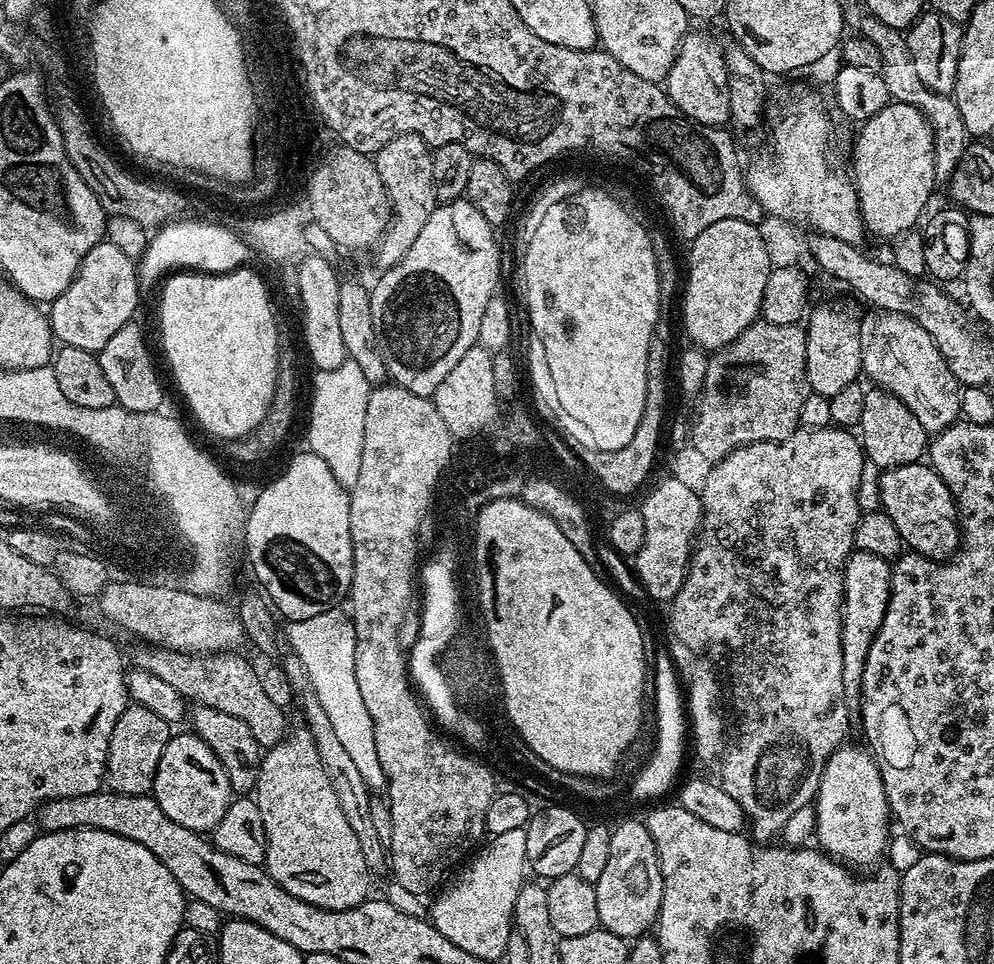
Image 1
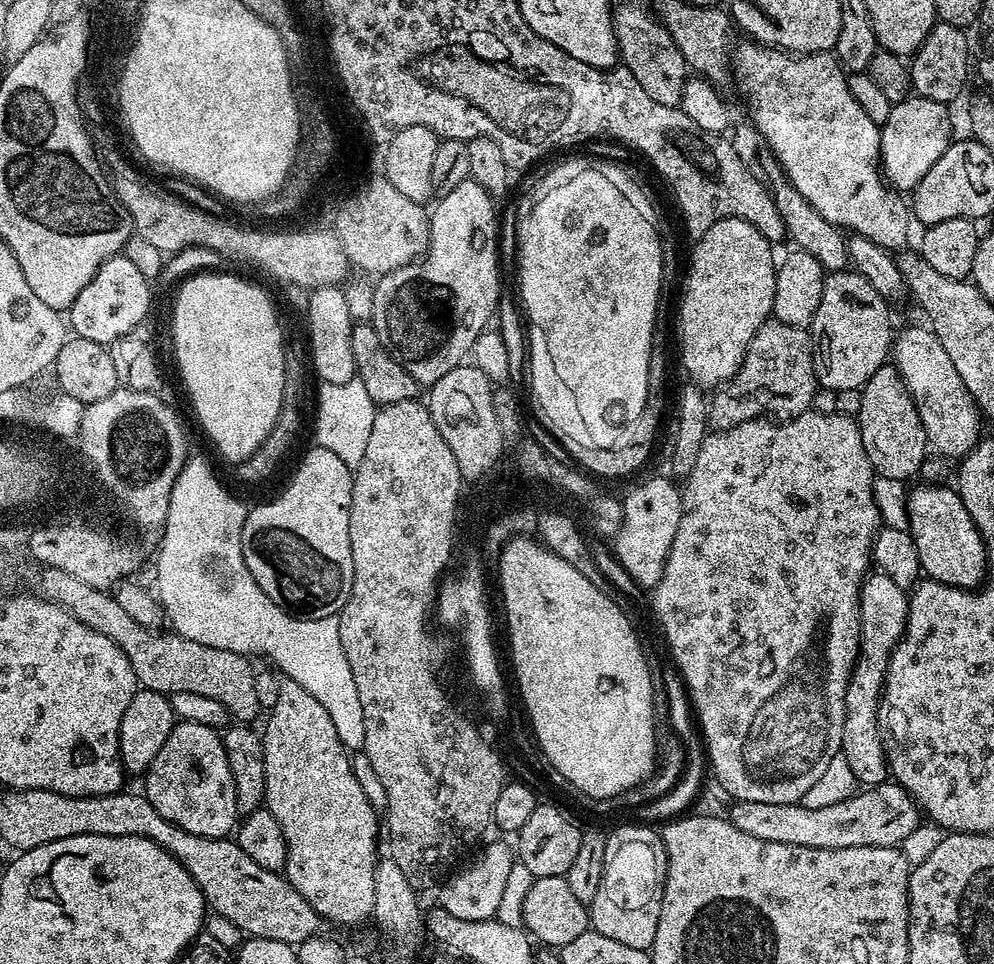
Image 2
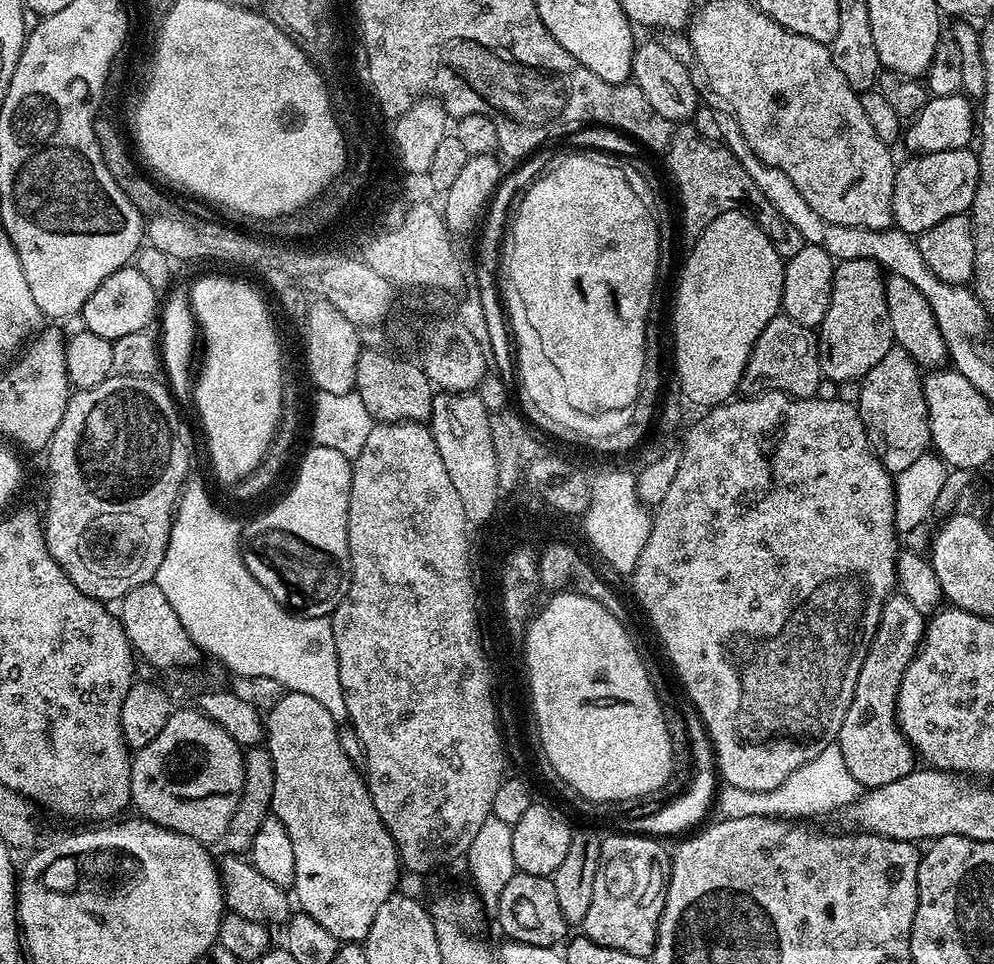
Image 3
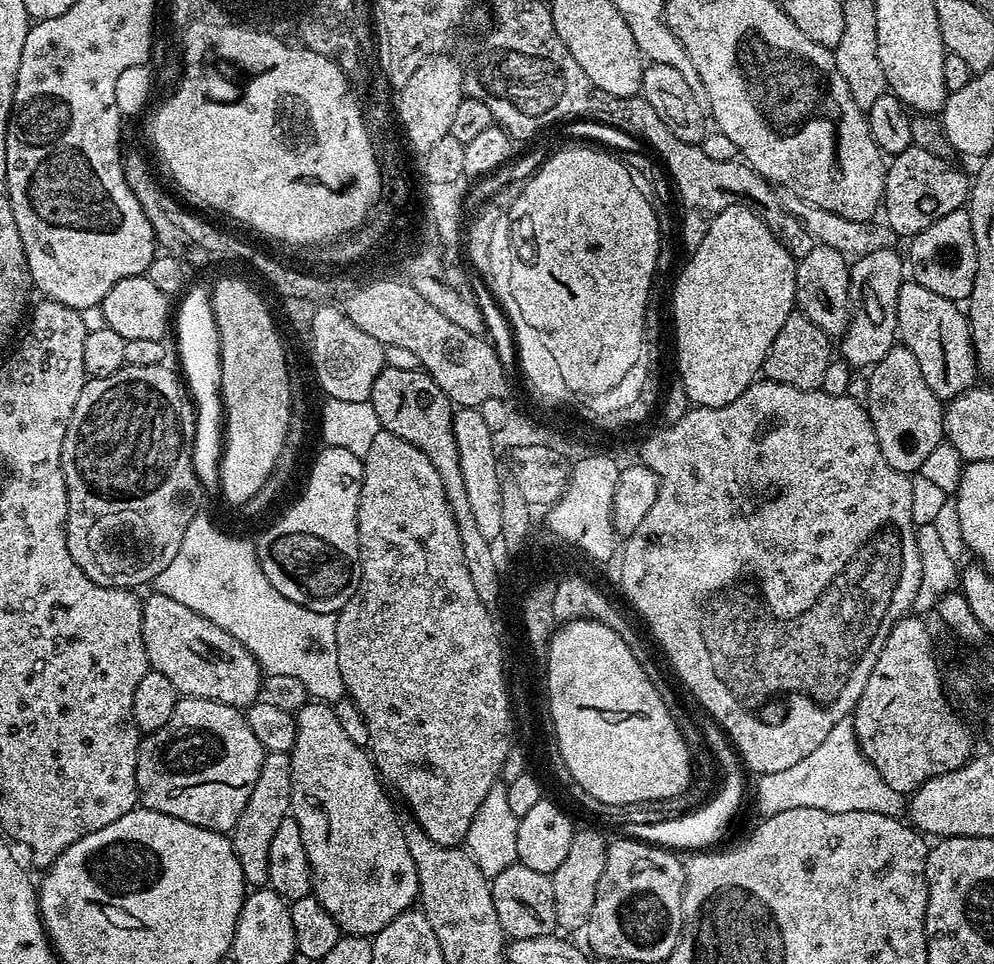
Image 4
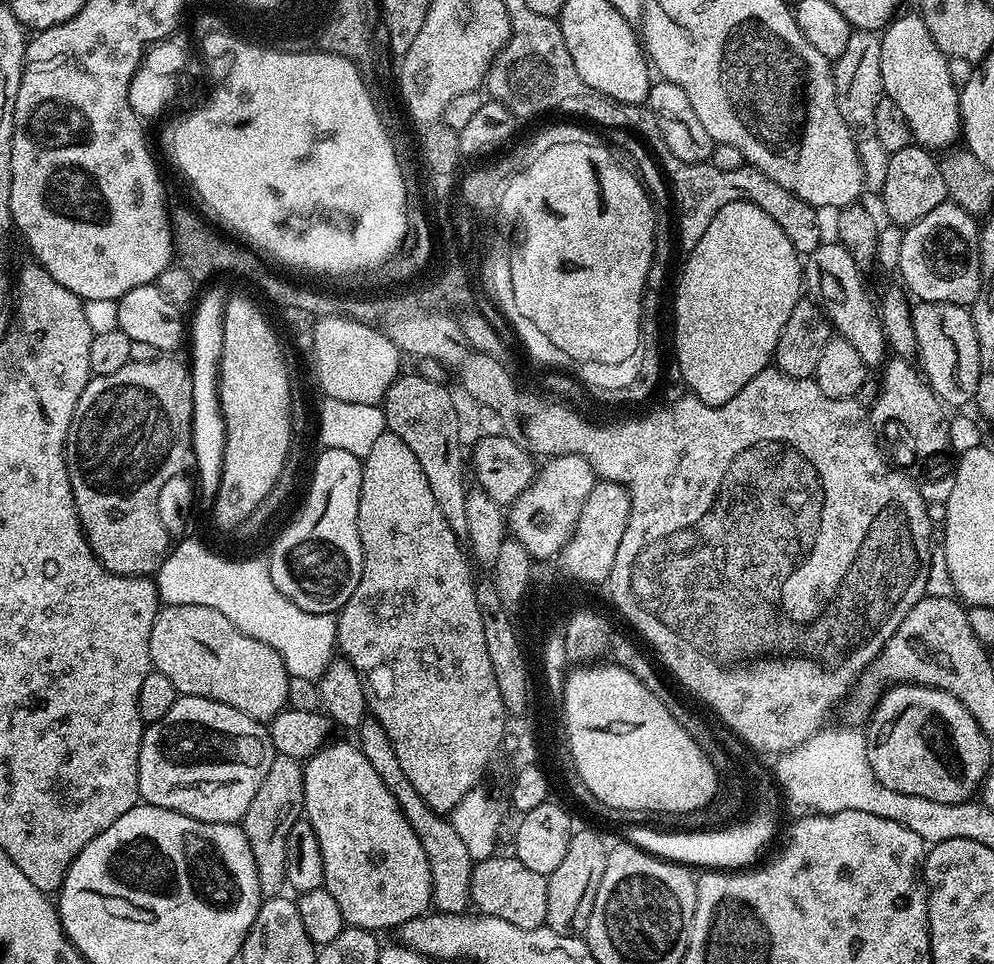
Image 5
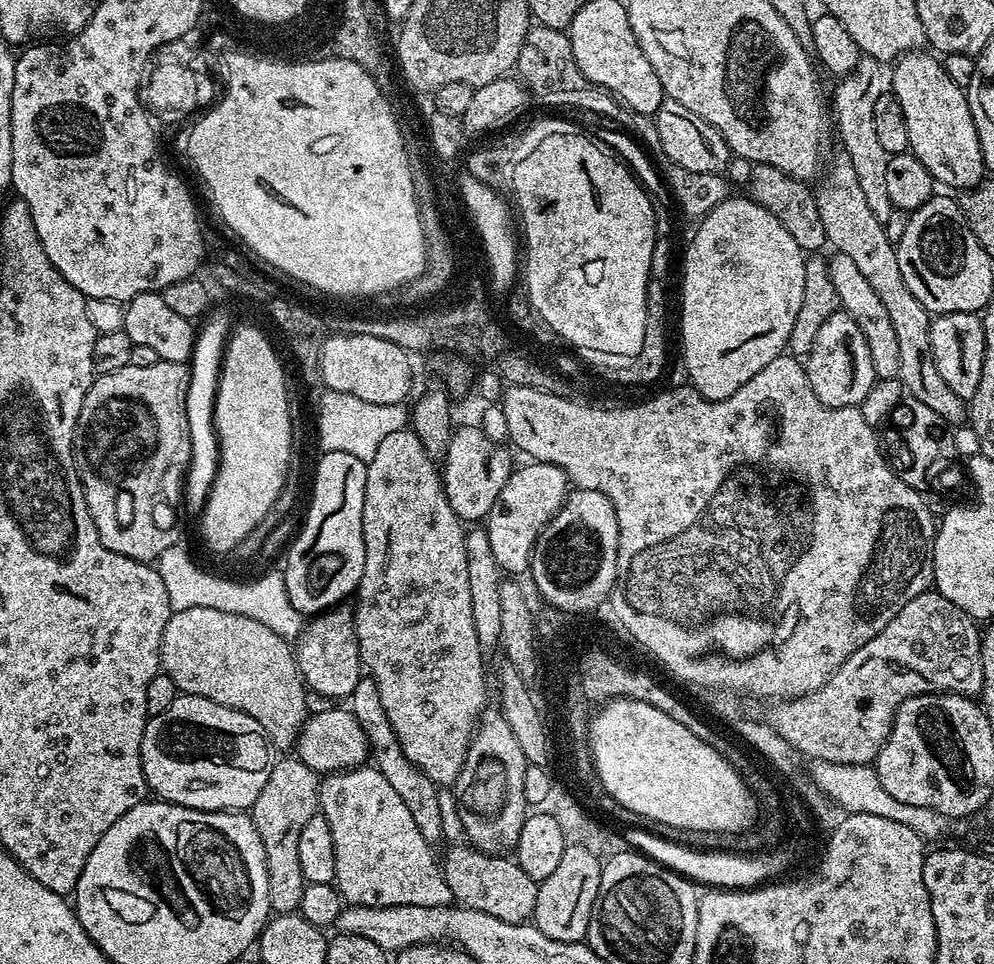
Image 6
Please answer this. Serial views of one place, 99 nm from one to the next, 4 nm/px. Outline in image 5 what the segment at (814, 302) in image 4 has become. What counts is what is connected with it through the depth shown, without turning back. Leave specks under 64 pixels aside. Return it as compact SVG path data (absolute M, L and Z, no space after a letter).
M822 242L813 252L807 253L806 267L802 276L812 288L816 288L815 295L818 303L832 325L835 335L841 340L850 342L854 350L858 350L858 358L862 358L865 369L879 369L889 359L890 349L888 336L880 321L880 313L874 303L874 296L868 293L864 285L864 276L861 265L848 252L847 248L839 242Z

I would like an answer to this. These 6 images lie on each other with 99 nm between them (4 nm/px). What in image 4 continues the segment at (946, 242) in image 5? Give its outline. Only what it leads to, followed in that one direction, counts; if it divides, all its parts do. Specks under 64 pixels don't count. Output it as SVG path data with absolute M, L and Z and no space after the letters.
M967 211L951 212L946 218L938 218L938 222L911 237L909 244L912 245L906 251L906 260L915 283L926 286L926 290L934 290L934 294L942 294L947 300L967 301L972 294L976 273L974 230Z

